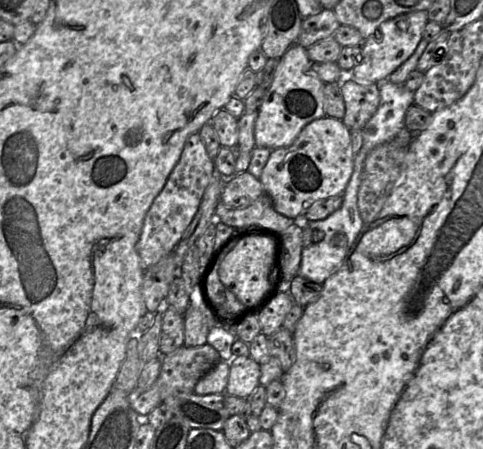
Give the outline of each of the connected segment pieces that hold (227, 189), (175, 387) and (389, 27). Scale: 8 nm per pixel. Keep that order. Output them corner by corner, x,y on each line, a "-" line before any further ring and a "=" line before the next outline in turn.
248,171
236,174
222,189
220,201
229,208
244,208
265,194
259,179
=
207,343
197,347
183,345
174,352
160,357
162,361
161,371
153,385
146,390
136,388
128,395
130,406
140,416
146,416
155,407
162,404
165,399
179,392
194,392
197,382
222,360
219,352
=
417,11
382,23
372,35
364,39
359,61
350,71
350,75
362,82
379,83
388,79
414,53
423,39
423,31
428,21
427,11

